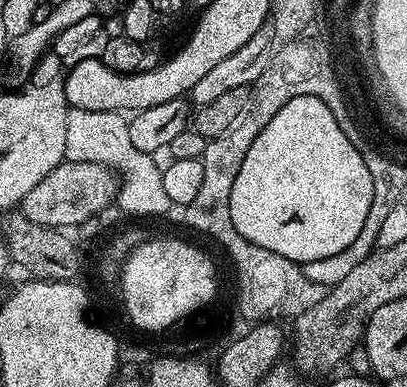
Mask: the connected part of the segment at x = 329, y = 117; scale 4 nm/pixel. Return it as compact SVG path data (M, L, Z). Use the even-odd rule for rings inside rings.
M302 95L299 98L290 99L288 103L284 104L284 107L280 107L280 111L276 111L276 115L272 115L268 125L264 127L264 131L260 135L256 136L256 141L252 143L244 161L240 163L240 175L236 175L230 196L230 218L236 231L240 231L240 235L244 235L244 239L256 243L256 247L268 247L268 251L276 251L276 255L284 255L284 259L292 259L299 263L305 263L312 259L328 259L348 248L352 239L356 239L356 235L360 235L360 231L364 227L364 219L368 219L368 207L372 207L372 175L368 175L368 167L364 167L364 159L360 151L356 151L356 147L352 147L348 135L344 135L344 131L340 131L338 116L324 102L313 98L312 95Z

